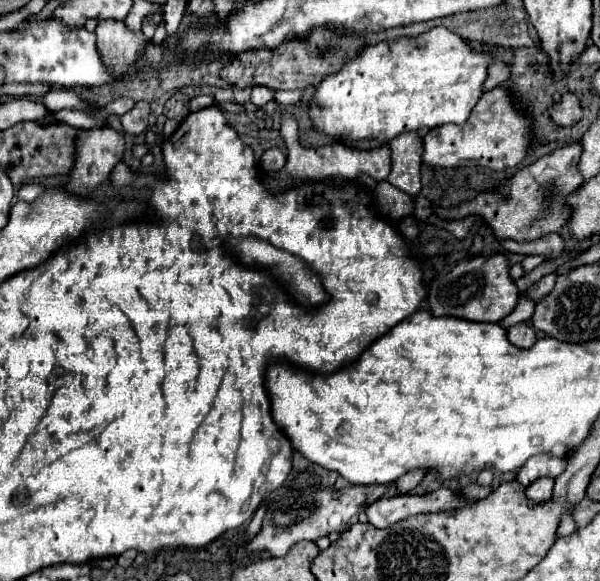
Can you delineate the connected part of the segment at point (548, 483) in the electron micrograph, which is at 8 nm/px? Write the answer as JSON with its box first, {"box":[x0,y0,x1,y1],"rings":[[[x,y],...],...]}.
{"box":[526,477,554,503],"rings":[[[544,477],[526,487],[526,497],[536,503],[546,503],[552,499],[552,489],[554,489],[554,479]]]}

